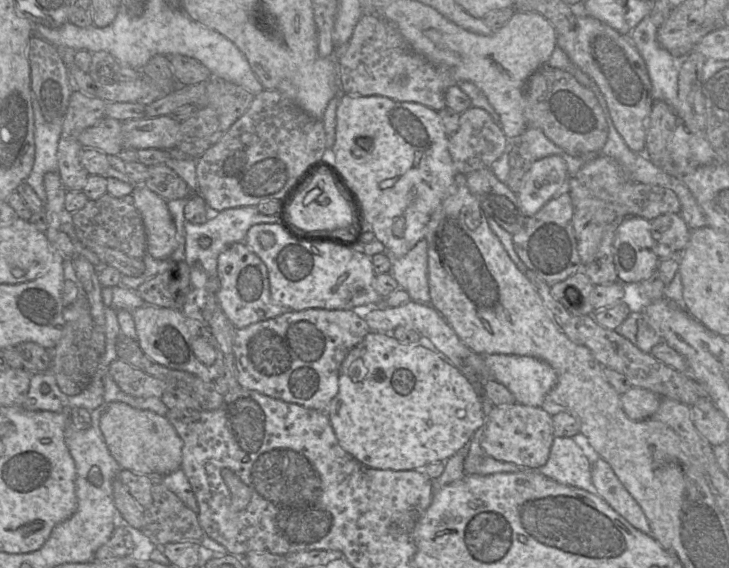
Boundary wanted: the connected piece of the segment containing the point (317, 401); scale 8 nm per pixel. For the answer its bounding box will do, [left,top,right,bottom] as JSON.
[233,309,370,411]

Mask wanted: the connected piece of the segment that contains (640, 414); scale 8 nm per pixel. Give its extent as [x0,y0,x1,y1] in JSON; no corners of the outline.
[620,387,660,422]

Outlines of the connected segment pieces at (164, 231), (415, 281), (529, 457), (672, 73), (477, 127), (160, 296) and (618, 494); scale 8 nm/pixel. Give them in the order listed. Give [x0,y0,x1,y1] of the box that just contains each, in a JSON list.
[[131,185,176,259],[384,240,431,305],[480,403,554,469],[631,15,680,109],[448,106,507,176],[137,261,191,309],[591,457,652,537]]

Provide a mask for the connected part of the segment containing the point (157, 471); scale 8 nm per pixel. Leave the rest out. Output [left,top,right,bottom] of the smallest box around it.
[100,402,183,480]

